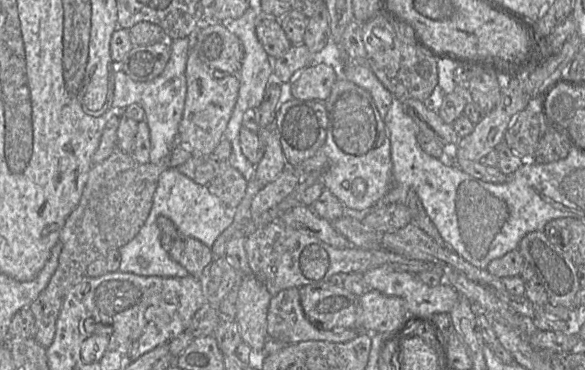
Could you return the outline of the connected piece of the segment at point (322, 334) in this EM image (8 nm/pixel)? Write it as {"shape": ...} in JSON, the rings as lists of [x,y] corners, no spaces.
{"shape":[[[299,288],[280,291],[270,299],[267,314],[268,339],[291,345],[305,341],[345,343],[359,332],[350,328],[317,329],[305,316],[300,302]]]}

